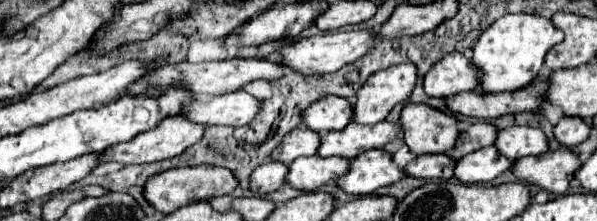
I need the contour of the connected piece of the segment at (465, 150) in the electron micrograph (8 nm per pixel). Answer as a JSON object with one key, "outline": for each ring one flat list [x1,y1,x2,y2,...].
{"outline":[[474,123,468,129,464,129,456,141,456,147,448,151,450,157,462,159,464,155,478,151,482,147,494,145,494,139,498,137,498,127,492,123]]}

